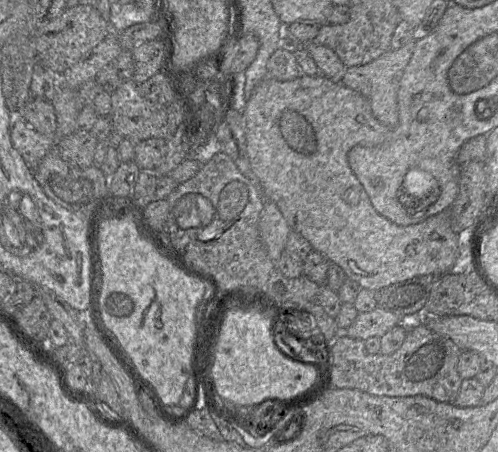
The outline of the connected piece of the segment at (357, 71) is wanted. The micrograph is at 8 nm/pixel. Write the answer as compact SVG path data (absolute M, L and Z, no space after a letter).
M411 40L397 50L388 50L377 59L361 66L348 67L341 83L365 97L372 109L374 117L387 128L395 128L399 123L398 88L404 69L414 52L416 41Z

